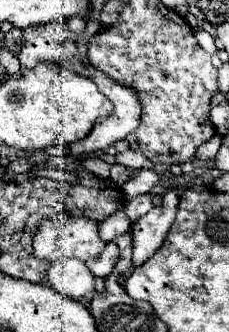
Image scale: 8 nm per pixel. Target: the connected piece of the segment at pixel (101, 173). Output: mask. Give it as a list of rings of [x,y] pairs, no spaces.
[[[85,159],[83,161],[83,167],[89,173],[93,173],[93,175],[97,175],[101,179],[107,179],[109,177],[109,171],[111,171],[111,165],[105,163],[105,161],[101,161],[101,159]]]

